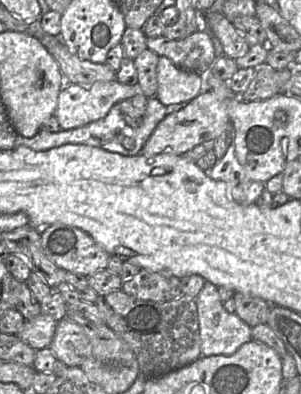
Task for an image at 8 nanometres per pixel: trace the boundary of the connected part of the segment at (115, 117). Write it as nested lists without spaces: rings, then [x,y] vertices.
[[[155,96],[148,98],[148,105],[143,115],[141,126],[133,128],[129,126],[123,117],[123,113],[118,104],[115,104],[108,114],[97,121],[84,126],[62,130],[56,133],[41,130],[34,137],[26,138],[17,135],[16,147],[26,146],[34,151],[46,151],[64,144],[85,144],[94,147],[100,147],[106,151],[118,153],[125,156],[135,156],[140,154],[143,146],[159,122],[167,115],[167,107],[162,104]]]

